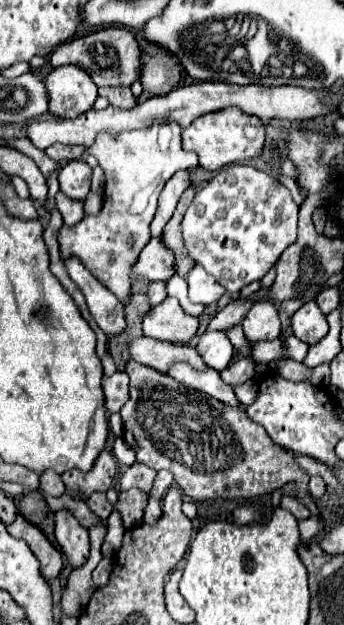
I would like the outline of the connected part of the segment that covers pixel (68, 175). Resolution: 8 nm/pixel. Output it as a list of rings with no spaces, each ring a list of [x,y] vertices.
[[[70,161],[64,165],[64,169],[60,171],[60,191],[64,195],[68,195],[70,199],[86,199],[88,191],[90,191],[90,175],[92,169],[88,167],[86,161]]]

